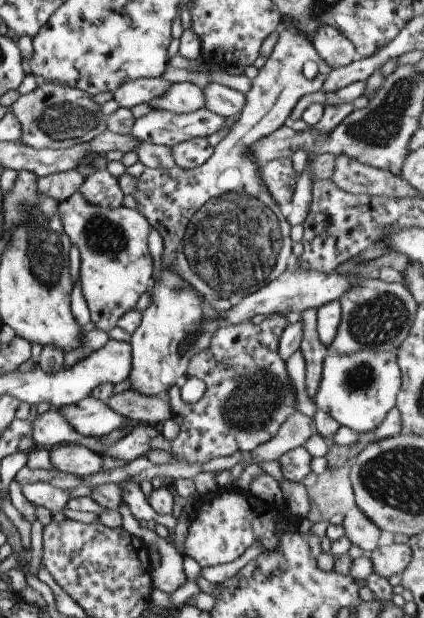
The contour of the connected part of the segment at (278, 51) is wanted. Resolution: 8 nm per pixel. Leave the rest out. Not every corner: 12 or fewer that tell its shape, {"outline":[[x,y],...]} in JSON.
{"outline":[[282,21],[203,165],[147,167],[162,265],[238,300],[293,260],[249,147],[332,69]]}

